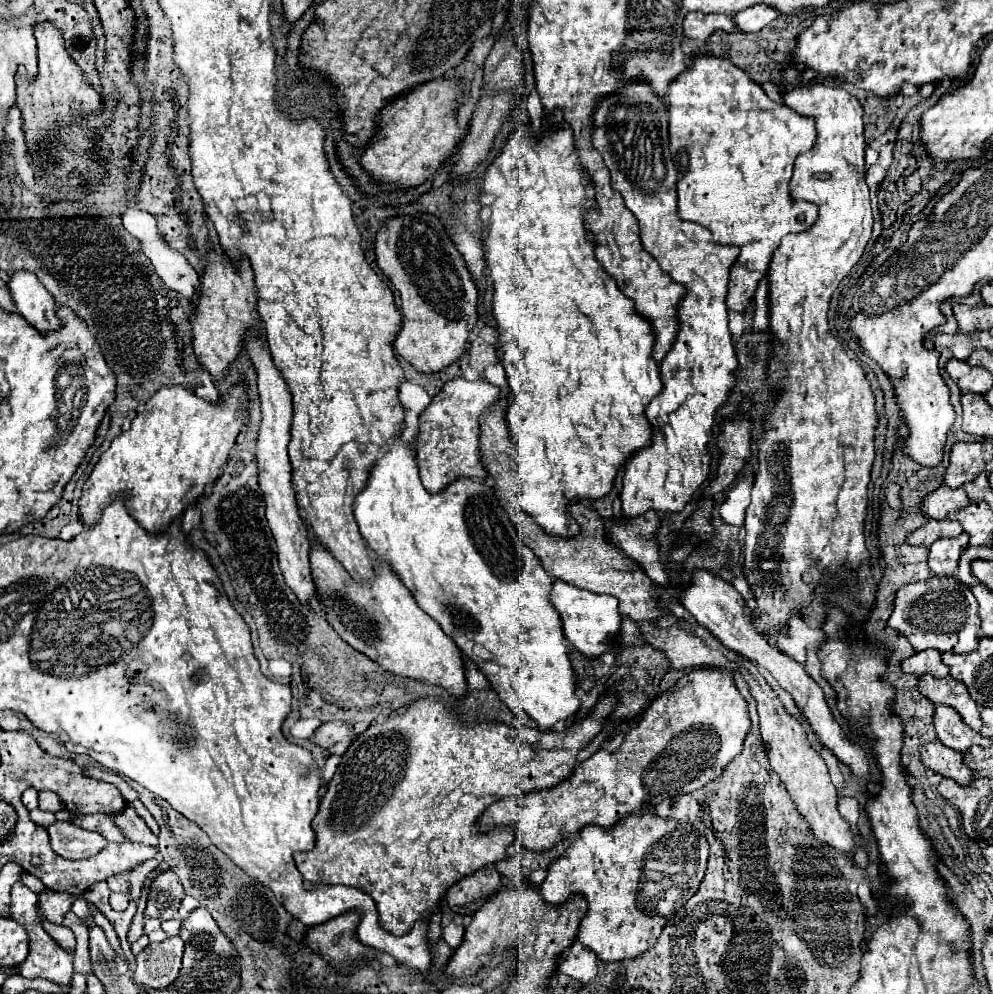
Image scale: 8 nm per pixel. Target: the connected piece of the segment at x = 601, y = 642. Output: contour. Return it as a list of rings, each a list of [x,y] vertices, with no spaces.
[[[554,580],[550,602],[558,610],[564,626],[564,636],[570,640],[570,644],[580,650],[588,658],[602,656],[608,650],[608,640],[620,630],[620,612],[618,612],[618,600],[606,594],[594,594],[588,590],[580,590],[572,584],[564,584],[562,580]]]

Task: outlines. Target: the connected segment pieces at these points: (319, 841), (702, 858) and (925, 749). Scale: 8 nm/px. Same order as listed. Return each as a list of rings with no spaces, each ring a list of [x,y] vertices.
[[[616,692],[610,694],[600,694],[596,704],[578,720],[574,720],[568,730],[564,732],[554,732],[554,730],[540,730],[540,728],[512,728],[508,724],[496,724],[496,720],[492,720],[492,724],[488,722],[476,722],[476,724],[464,724],[464,720],[460,720],[460,716],[456,716],[456,710],[452,706],[448,706],[442,698],[438,696],[422,696],[422,700],[416,700],[416,704],[408,704],[408,708],[402,714],[392,714],[390,718],[386,718],[384,722],[374,722],[372,726],[368,726],[352,744],[350,748],[344,752],[334,778],[328,784],[328,792],[324,794],[322,802],[320,802],[320,810],[316,814],[316,818],[312,820],[312,828],[316,830],[316,846],[310,852],[304,854],[294,854],[296,866],[304,878],[304,884],[346,884],[346,886],[356,886],[360,890],[364,890],[366,894],[370,894],[376,902],[378,908],[378,916],[380,916],[380,924],[384,930],[392,932],[394,936],[402,936],[408,932],[408,928],[412,928],[412,924],[420,918],[430,916],[432,908],[440,902],[440,898],[444,896],[444,892],[458,882],[460,878],[480,870],[482,866],[494,864],[498,860],[502,860],[506,856],[506,848],[516,840],[516,828],[512,826],[494,826],[488,832],[478,832],[478,820],[484,814],[484,810],[494,804],[500,798],[508,798],[514,794],[522,794],[522,792],[532,792],[532,790],[544,790],[544,788],[552,788],[556,786],[560,780],[564,780],[564,776],[570,776],[578,764],[578,752],[584,750],[596,736],[598,732],[604,728],[606,720],[610,720],[612,712],[616,710],[620,698],[616,696]]]
[[[644,804],[642,814],[630,814],[612,828],[584,826],[568,850],[548,866],[548,876],[540,886],[540,894],[548,904],[562,904],[570,894],[578,892],[588,902],[588,912],[580,922],[578,940],[588,946],[604,962],[636,958],[654,946],[664,924],[692,894],[696,894],[708,864],[708,842],[702,834],[690,834],[686,822],[660,818],[650,804]]]
[[[938,740],[924,744],[920,748],[920,758],[922,758],[924,766],[928,766],[930,770],[934,770],[946,778],[956,780],[962,786],[972,782],[972,770],[968,770],[966,764],[962,762],[962,754],[958,750],[944,746]]]

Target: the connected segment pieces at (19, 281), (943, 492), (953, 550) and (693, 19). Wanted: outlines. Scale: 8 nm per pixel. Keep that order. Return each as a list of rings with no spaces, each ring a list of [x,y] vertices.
[[[16,270],[8,278],[8,290],[12,294],[12,300],[18,308],[18,312],[40,332],[50,332],[60,326],[60,320],[56,318],[54,310],[54,298],[52,294],[36,280],[36,274],[28,270]]]
[[[942,484],[938,490],[930,492],[924,502],[922,502],[922,508],[926,512],[926,516],[930,518],[936,518],[936,520],[944,520],[948,516],[950,510],[960,510],[964,506],[968,506],[970,500],[968,500],[968,494],[958,488],[958,490],[952,490],[948,488],[946,484]]]
[[[962,532],[956,538],[940,538],[930,546],[928,566],[936,576],[954,576],[958,558],[968,546],[968,534]]]
[[[688,12],[686,22],[682,28],[684,38],[696,38],[696,40],[706,40],[712,32],[716,30],[734,30],[732,16],[726,14],[704,14],[704,12]]]

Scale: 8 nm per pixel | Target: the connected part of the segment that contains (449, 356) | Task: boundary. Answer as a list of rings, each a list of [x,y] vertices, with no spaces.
[[[414,212],[404,216],[392,216],[382,222],[382,228],[378,230],[376,244],[376,262],[380,270],[390,278],[390,282],[398,288],[402,296],[402,328],[396,334],[394,350],[398,356],[408,360],[416,370],[420,372],[440,372],[446,366],[450,366],[454,360],[462,356],[468,342],[468,332],[474,328],[478,314],[478,290],[474,286],[474,280],[464,264],[464,258],[456,250],[454,242],[450,240],[448,232],[444,230],[444,224],[440,218],[434,218],[428,212]]]

